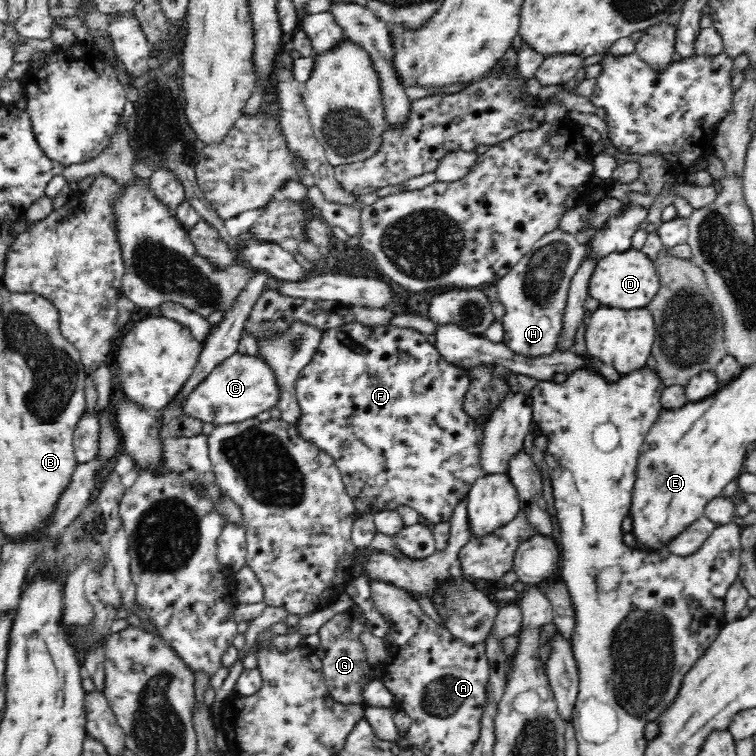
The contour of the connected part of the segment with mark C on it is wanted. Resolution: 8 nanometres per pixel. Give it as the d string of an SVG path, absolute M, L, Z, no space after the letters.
M234 353L223 360L202 382L176 399L177 414L202 422L225 425L256 417L277 404L278 385L272 369L257 356Z

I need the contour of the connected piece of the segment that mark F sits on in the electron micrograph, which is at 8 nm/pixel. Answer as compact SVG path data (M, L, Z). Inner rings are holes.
M356 320L342 326L326 329L316 354L310 364L300 372L295 390L300 409L295 422L296 432L309 440L318 449L329 454L342 473L344 486L352 497L358 514L376 514L384 510L394 510L398 506L410 506L418 511L421 521L429 525L450 521L456 506L467 499L468 492L478 478L485 475L480 460L480 445L484 436L484 423L475 419L464 410L469 390L469 376L465 368L453 365L438 352L435 345L426 339L427 335L408 328L396 328L390 324L368 326Z

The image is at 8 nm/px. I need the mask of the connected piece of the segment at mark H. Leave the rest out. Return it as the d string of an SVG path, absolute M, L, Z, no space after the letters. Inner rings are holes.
M557 228L536 241L531 253L497 281L497 298L505 310L502 316L502 342L514 354L524 358L540 358L559 349L570 283L589 250L590 244L582 244L578 238Z

